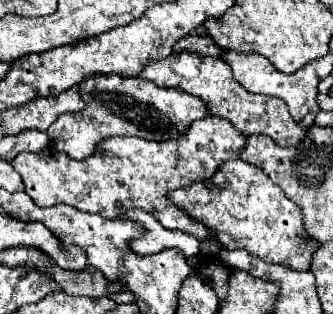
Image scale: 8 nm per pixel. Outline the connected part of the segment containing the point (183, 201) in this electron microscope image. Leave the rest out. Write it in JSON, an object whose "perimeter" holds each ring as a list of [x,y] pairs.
{"perimeter":[[[227,160],[207,182],[193,182],[191,186],[173,190],[167,198],[189,218],[209,228],[213,238],[201,240],[199,252],[203,256],[217,254],[219,250],[247,250],[263,262],[287,266],[291,270],[307,270],[311,264],[311,252],[317,246],[303,240],[299,208],[253,164]]]}

